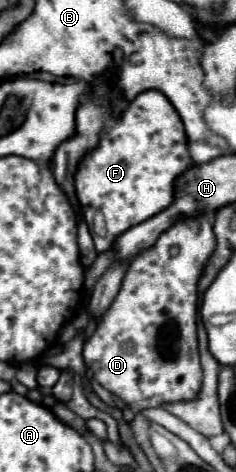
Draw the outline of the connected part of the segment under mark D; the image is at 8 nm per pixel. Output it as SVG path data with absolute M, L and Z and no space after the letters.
M205 214L181 220L169 230L165 230L155 242L155 246L141 252L129 262L117 298L105 312L95 334L85 342L83 358L85 364L93 370L93 378L101 382L105 390L119 396L135 412L141 412L145 408L157 408L169 402L195 400L195 396L199 394L203 372L197 348L197 282L213 250L215 234Z

